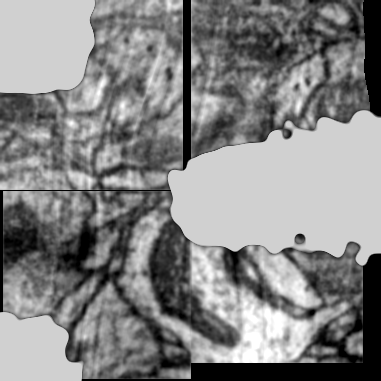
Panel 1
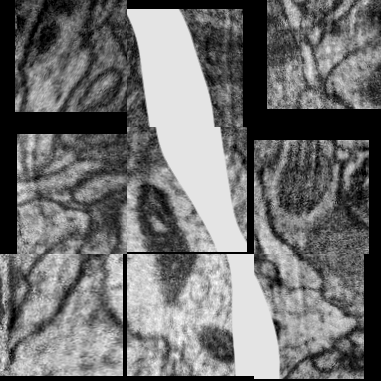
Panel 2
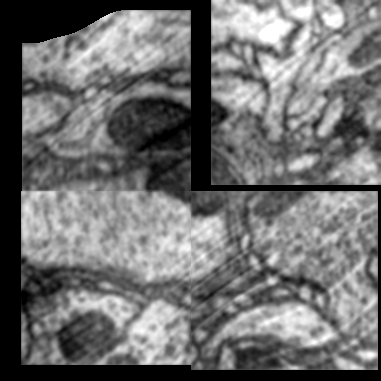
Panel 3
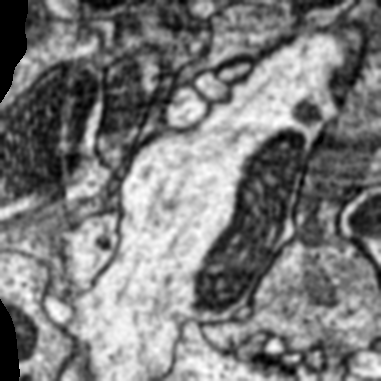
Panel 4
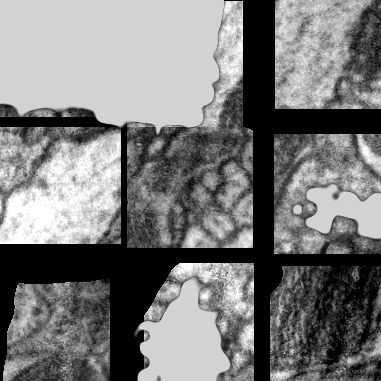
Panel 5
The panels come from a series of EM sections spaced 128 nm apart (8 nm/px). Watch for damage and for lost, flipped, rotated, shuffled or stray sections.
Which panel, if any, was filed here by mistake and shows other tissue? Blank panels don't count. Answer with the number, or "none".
3

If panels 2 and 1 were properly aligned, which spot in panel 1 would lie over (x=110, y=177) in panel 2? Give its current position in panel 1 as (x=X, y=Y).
(x=126, y=158)

